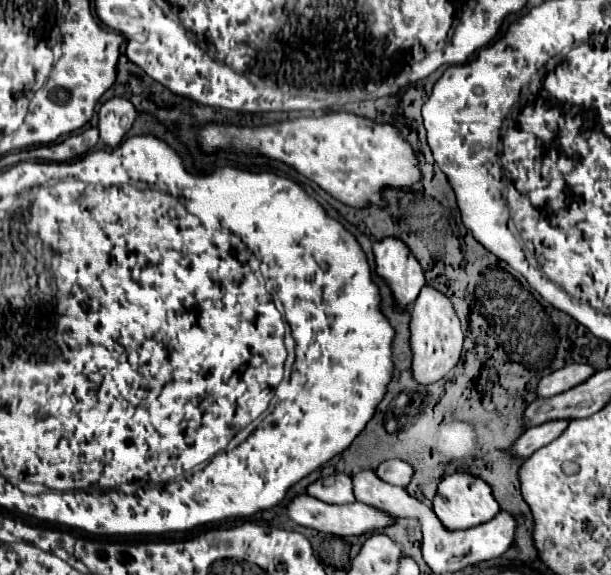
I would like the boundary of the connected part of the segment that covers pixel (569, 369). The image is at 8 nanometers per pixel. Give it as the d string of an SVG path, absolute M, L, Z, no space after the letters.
M569 364L569 366L563 366L561 370L551 372L549 376L543 376L535 392L539 398L551 398L555 394L561 394L577 386L579 382L585 382L591 374L595 374L595 370L587 364Z

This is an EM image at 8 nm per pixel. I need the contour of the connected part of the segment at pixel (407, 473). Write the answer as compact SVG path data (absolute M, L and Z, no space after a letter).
M385 460L375 468L375 474L379 474L383 482L395 486L407 486L413 476L413 468L403 460Z

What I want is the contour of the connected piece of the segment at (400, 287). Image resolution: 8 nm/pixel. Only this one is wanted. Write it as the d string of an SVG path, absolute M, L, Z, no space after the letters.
M385 238L373 244L373 254L375 272L391 288L397 310L407 310L425 286L425 276L419 262L397 238Z

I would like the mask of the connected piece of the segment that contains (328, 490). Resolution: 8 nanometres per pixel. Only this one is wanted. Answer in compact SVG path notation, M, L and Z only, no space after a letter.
M333 474L333 476L317 478L313 484L307 486L307 494L315 496L323 502L329 502L329 504L355 502L351 478L347 474Z

